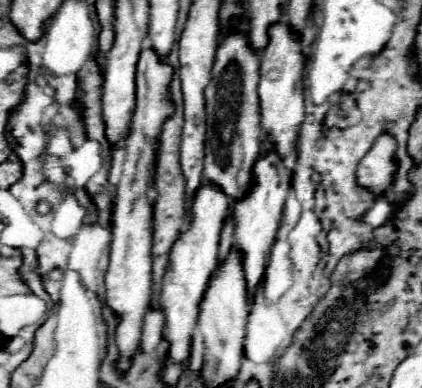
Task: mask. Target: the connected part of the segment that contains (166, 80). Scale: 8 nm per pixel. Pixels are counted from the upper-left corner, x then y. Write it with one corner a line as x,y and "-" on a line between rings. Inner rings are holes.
152,50
142,52
138,64
138,106
132,118
132,128
128,138
124,140
124,164
122,176
118,182
116,194
116,212
114,212
114,226
112,226
112,246
110,246
110,264
106,270
106,304
112,312
120,318
116,328
116,344
120,358
116,368
126,372
132,364
132,356
140,348
142,338
142,324
144,314
150,306
152,296
152,230
150,218
152,210
148,204
148,182
150,182
150,168
154,160
154,144
162,132
162,124
168,116
172,116
174,106
168,98
168,86
172,78
172,66
160,60

